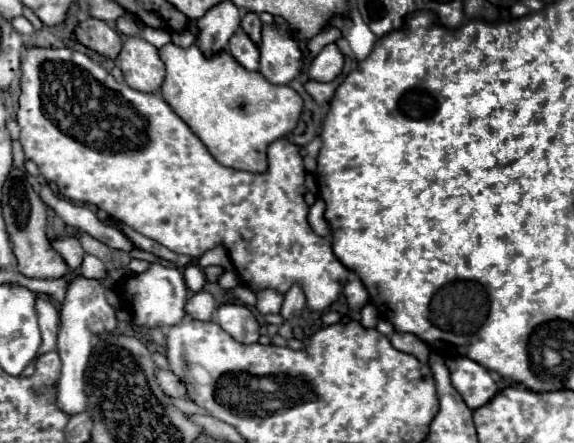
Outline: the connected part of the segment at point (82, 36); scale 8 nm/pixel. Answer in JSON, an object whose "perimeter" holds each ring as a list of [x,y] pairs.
{"perimeter":[[[95,18],[81,20],[79,26],[75,28],[75,38],[83,46],[95,50],[105,58],[117,58],[121,52],[121,38],[103,20],[95,20]]]}

